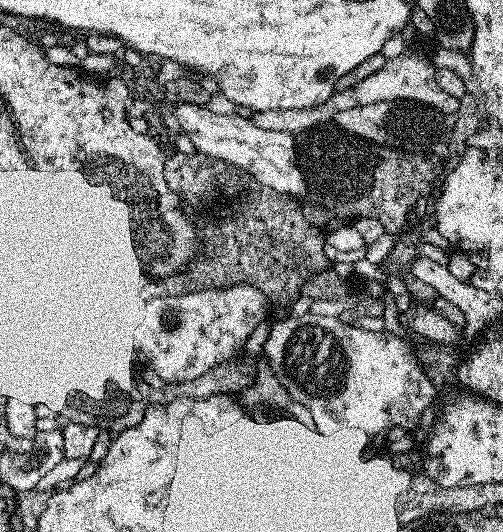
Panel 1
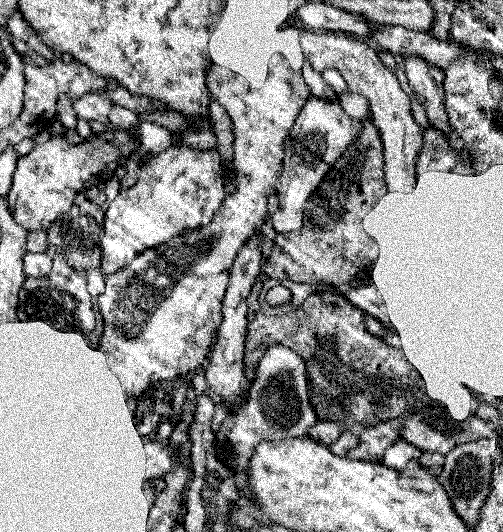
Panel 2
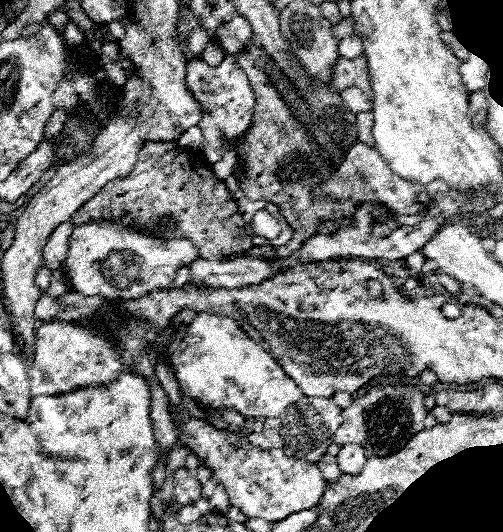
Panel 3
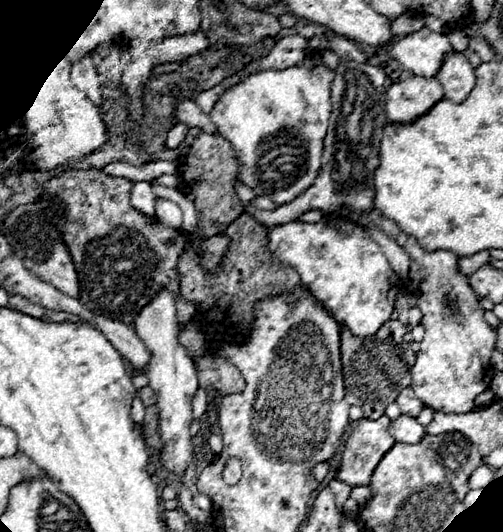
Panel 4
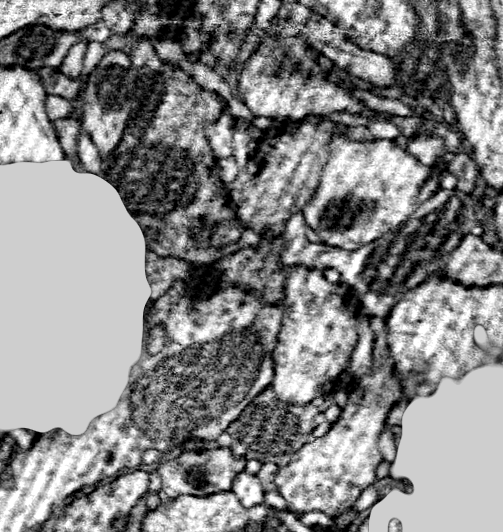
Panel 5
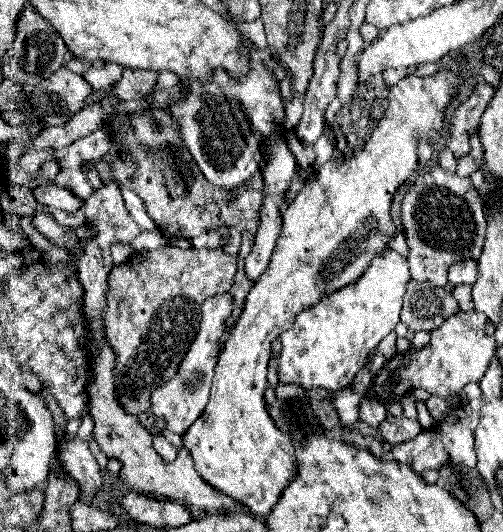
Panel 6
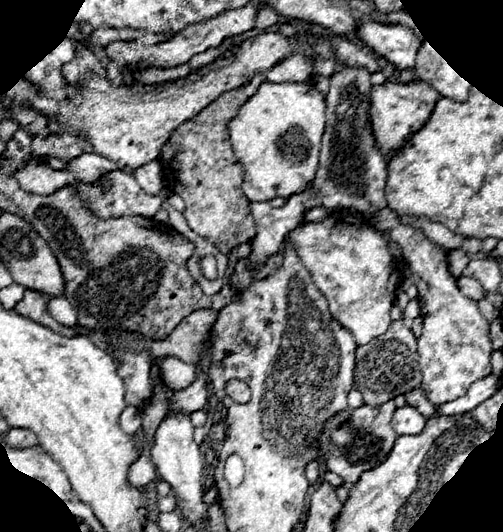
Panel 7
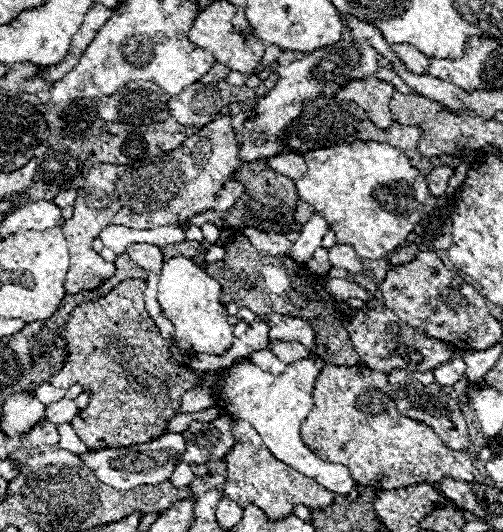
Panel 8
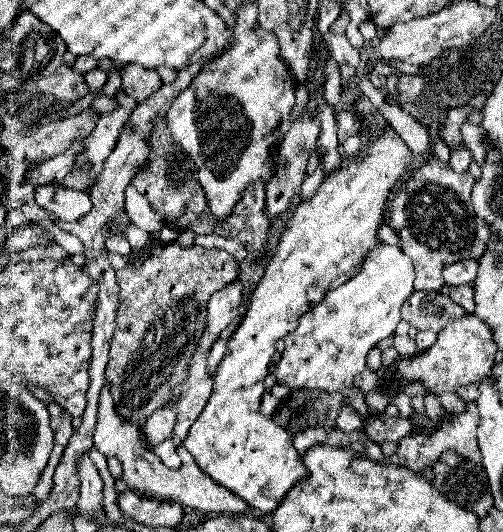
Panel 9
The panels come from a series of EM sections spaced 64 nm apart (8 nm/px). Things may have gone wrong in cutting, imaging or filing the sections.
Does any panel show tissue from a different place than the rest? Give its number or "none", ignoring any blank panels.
8

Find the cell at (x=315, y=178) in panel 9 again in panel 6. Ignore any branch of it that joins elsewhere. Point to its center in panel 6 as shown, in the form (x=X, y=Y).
(x=323, y=148)

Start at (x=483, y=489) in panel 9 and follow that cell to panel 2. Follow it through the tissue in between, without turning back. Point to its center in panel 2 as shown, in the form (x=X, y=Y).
(x=32, y=51)

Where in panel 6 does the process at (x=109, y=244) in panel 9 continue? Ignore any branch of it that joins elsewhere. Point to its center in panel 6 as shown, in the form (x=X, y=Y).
(x=120, y=253)

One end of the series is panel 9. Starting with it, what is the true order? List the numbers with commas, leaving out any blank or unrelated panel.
9, 6, 2, 3, 7, 5, 4, 1

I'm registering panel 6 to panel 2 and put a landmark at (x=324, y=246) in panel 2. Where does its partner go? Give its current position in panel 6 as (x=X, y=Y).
(x=177, y=284)

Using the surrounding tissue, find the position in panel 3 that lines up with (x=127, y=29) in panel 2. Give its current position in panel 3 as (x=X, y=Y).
(x=99, y=487)

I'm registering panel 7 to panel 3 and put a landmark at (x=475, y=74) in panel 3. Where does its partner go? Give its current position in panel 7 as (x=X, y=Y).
(x=0, y=421)

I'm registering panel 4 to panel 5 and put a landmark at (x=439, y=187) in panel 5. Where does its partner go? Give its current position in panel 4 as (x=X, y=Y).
(x=330, y=78)

